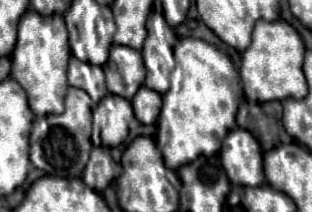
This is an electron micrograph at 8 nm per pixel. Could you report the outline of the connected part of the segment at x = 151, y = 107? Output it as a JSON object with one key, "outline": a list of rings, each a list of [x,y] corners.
{"outline":[[[143,86],[143,88],[139,88],[139,92],[131,100],[131,104],[133,104],[135,118],[141,124],[155,124],[157,122],[159,112],[161,112],[161,94],[159,92]]]}

